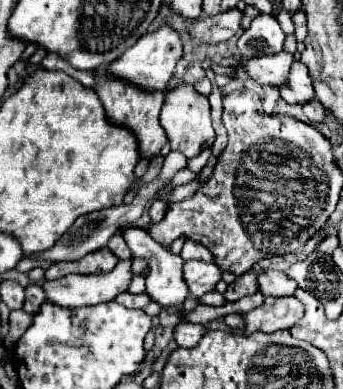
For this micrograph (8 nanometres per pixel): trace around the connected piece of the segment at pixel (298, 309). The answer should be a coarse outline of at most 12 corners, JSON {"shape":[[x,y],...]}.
{"shape":[[268,296],[242,314],[244,334],[292,328],[304,316],[298,298]]}

